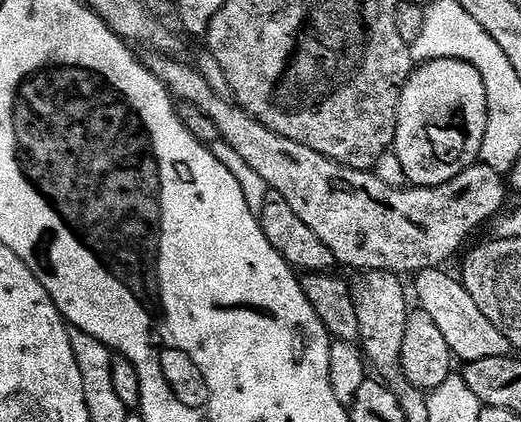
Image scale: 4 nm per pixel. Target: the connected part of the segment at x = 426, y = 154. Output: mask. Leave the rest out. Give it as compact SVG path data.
M426 61L414 68L408 83L401 88L392 152L397 154L399 163L403 163L410 186L447 183L447 179L455 179L459 171L478 164L486 131L487 111L447 109L441 77L431 73L431 61Z

